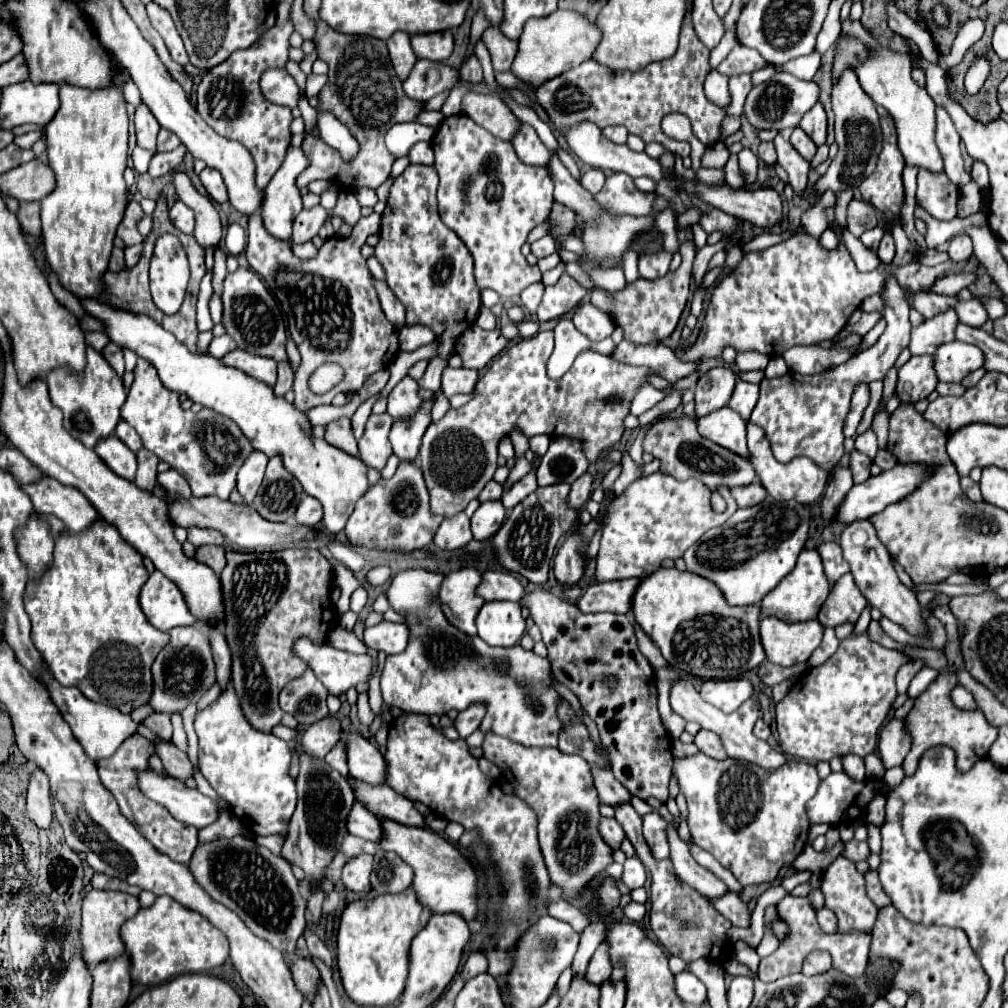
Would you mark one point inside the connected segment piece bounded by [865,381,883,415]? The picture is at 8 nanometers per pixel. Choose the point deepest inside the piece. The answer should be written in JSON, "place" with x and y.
{"place":[876,388]}

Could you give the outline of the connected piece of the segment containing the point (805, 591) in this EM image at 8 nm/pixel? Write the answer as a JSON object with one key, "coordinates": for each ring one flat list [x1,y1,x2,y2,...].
{"coordinates":[[803,549,797,557,797,565,795,569,785,575,781,579,781,583,777,585,777,589,773,589,773,593,767,593,761,601,761,617,777,617,777,619,783,619,787,623,797,623,797,621,809,621,809,619,815,619,825,597,829,595,829,581,825,579,825,573,823,573,823,565,821,565,821,559,817,557,817,551,809,551,809,549]]}

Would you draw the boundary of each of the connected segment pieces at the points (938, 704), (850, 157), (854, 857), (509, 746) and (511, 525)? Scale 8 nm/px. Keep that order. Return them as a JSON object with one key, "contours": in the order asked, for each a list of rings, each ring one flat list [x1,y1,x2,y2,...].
{"contours":[[[940,674,915,701,911,713,907,715,907,729,913,737,913,747,903,761,905,775,913,775,923,753,933,747,939,747,939,745,951,747,957,753,959,769,965,771,965,769,969,769,969,765,973,765,973,761,983,759,985,753,989,751,991,743,995,741,997,729,987,725,987,719,979,709,977,711,963,711,953,705,950,692,957,685,958,680,955,674]],[[845,69,839,79,833,83,831,91,831,107,835,113,835,143,839,145,839,153,831,161,829,169,819,177,817,191,823,195,827,189,843,191,857,189,865,177,869,177,875,169,877,157,881,153,881,127,879,115,875,111,875,103,861,89,857,75,851,69]],[[849,841,847,845,845,845,845,851,843,851,843,857,849,857,851,861,865,861,867,857,869,857,869,853,871,853,871,849,869,849,869,845,867,843,859,843,859,841]],[[487,733,483,757,495,763,511,781,517,797,533,807,539,817,539,843,551,875,551,883,561,889,567,903,587,905,585,891,613,863,613,849,599,833,599,797,593,785,591,765,581,757,565,757,557,747,523,747,501,735]],[[557,483,549,487,539,487,519,505,515,505,507,521,493,537,493,547,503,567,523,575,535,585,545,585,549,581,549,567,553,561,553,553,557,553,557,545,561,543,561,539,571,529,577,517,577,511,569,511,567,507,565,499,567,495,569,495,569,485]]]}

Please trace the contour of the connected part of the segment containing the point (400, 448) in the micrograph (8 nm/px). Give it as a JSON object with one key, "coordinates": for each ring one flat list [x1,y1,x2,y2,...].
{"coordinates":[[435,397,425,399,417,413,407,419,397,419,391,425,389,443,393,447,393,453,403,461,415,461,419,457,419,445,425,429,431,423,431,407]]}

